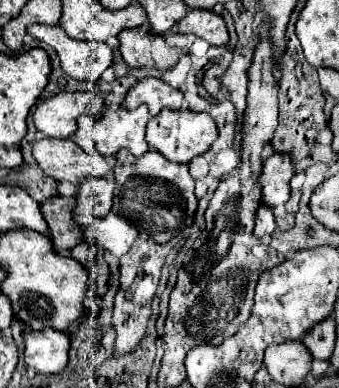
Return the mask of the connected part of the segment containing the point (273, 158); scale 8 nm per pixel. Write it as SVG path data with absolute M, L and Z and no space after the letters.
M271 154L263 162L261 172L261 186L263 186L263 200L267 204L285 204L289 200L289 180L295 174L295 162L289 154Z

